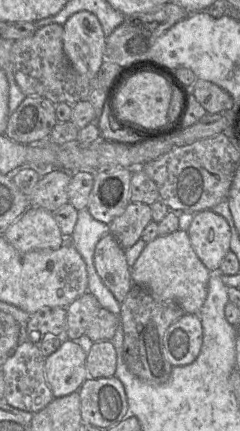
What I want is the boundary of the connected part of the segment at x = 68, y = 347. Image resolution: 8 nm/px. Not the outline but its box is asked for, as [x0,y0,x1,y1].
[45,338,88,398]

